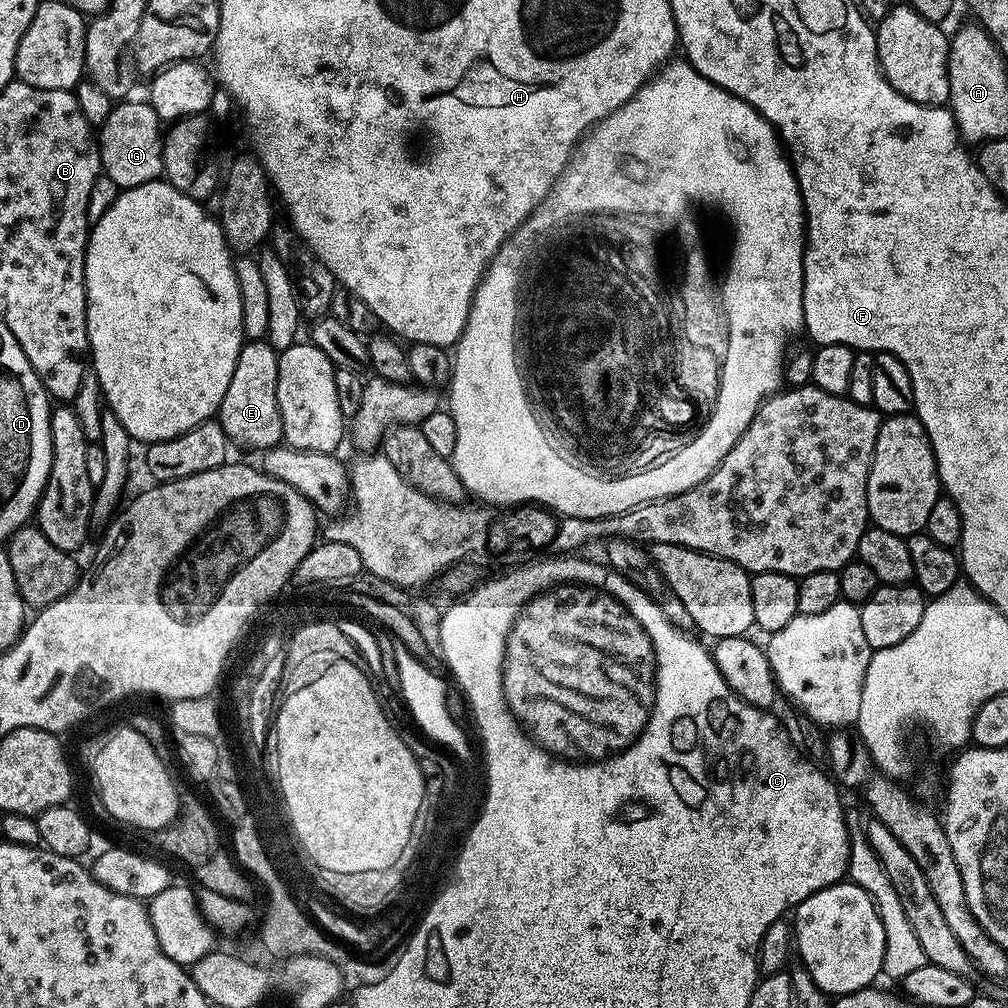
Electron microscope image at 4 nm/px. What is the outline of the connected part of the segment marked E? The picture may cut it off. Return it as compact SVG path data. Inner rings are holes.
M267 339L248 340L238 354L234 378L226 386L218 419L229 441L240 448L263 450L277 447L284 439L282 414L278 410L278 352Z

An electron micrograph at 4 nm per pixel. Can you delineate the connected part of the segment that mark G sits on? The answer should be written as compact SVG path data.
M120 102L115 105L110 118L98 134L100 162L103 175L109 176L123 189L142 186L164 176L164 137L160 115L147 102L132 104Z

